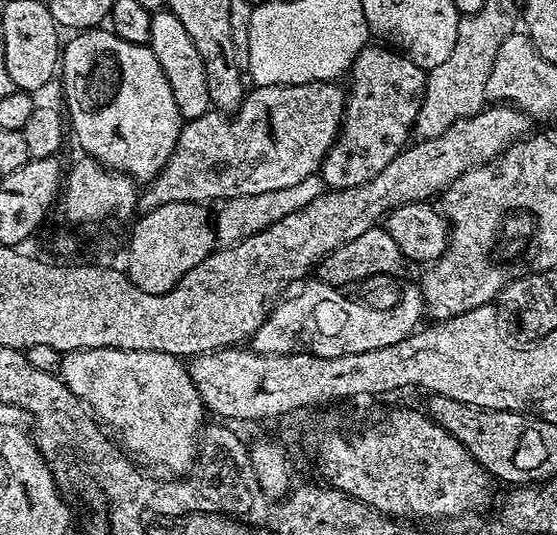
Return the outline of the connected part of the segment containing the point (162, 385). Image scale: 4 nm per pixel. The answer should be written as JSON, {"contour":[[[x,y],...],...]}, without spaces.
{"contour":[[[87,348],[81,352],[63,353],[59,375],[64,385],[74,390],[74,394],[82,398],[82,402],[115,433],[124,451],[137,464],[149,469],[161,468],[164,474],[184,474],[197,463],[200,441],[206,427],[206,409],[200,391],[190,378],[188,364],[181,357],[146,350]]]}

